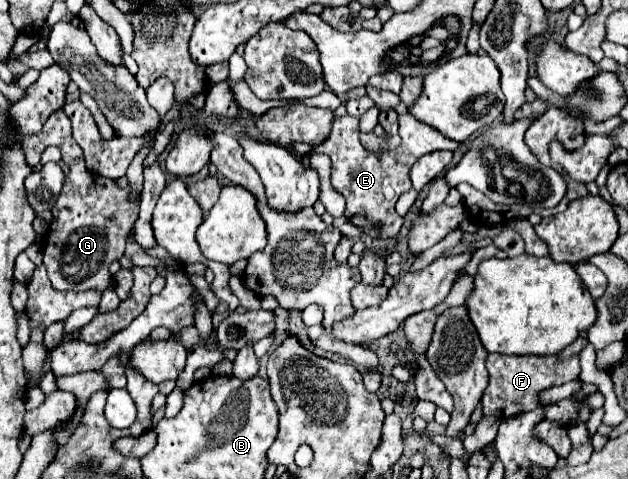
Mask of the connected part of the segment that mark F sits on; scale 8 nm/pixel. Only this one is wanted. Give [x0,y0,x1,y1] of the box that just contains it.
[483,354,581,418]

